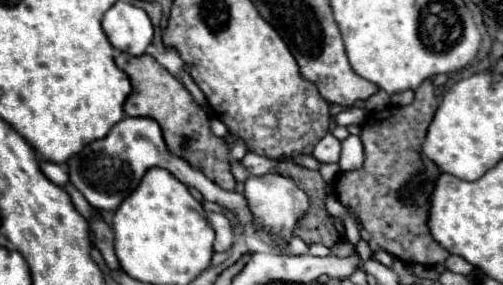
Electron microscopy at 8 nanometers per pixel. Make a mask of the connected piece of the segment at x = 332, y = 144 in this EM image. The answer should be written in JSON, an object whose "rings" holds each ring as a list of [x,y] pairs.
{"rings":[[[328,132],[328,134],[314,146],[312,156],[314,156],[318,162],[326,164],[326,162],[338,162],[338,160],[340,160],[340,152],[342,152],[340,140],[334,138],[334,136]]]}

